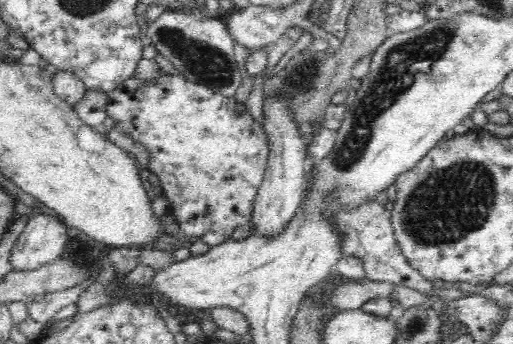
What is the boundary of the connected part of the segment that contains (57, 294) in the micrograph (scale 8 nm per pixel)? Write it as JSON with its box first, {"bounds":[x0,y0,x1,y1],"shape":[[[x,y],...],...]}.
{"bounds":[26,278,96,324],"shape":[[[96,278],[88,279],[88,281],[84,281],[82,285],[76,285],[76,287],[70,287],[62,291],[48,292],[45,293],[41,299],[37,298],[26,302],[28,317],[45,324],[47,321],[50,321],[60,309],[64,309],[66,305],[76,304],[80,293],[85,291],[94,281],[96,281]]]}

